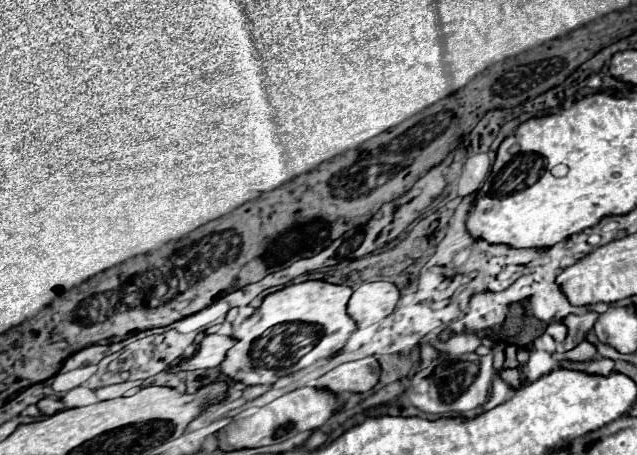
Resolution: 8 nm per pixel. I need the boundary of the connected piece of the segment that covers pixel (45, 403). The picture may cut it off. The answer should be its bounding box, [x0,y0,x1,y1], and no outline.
[36,398,64,416]

